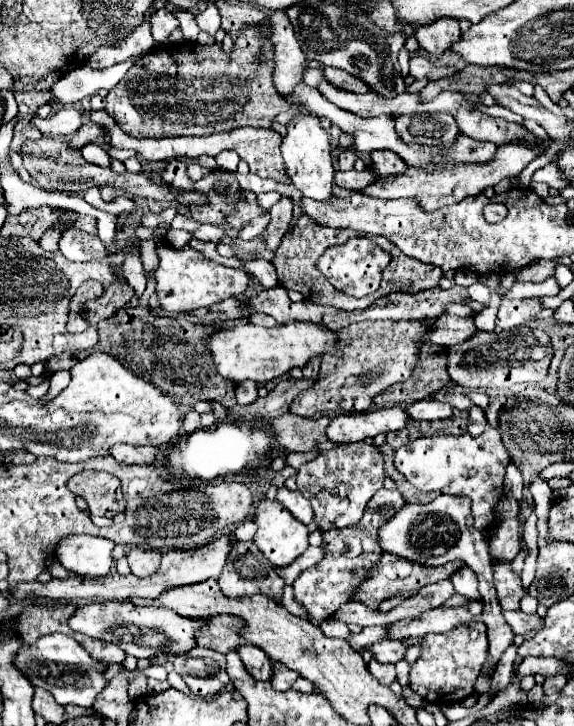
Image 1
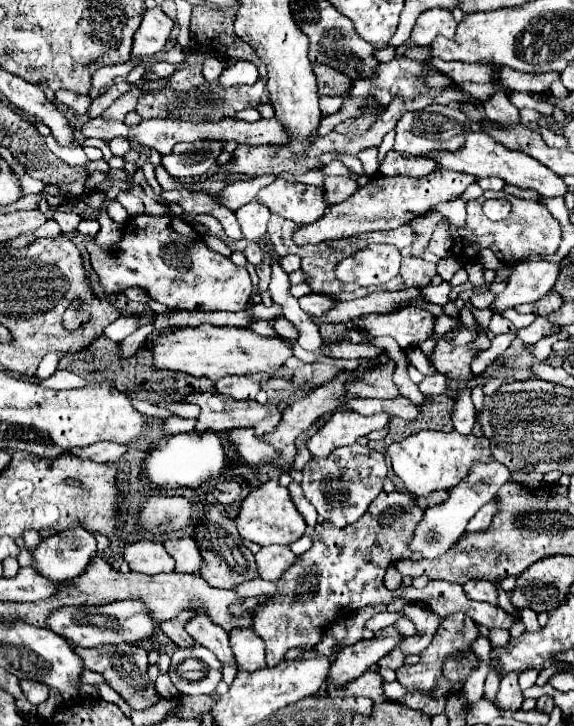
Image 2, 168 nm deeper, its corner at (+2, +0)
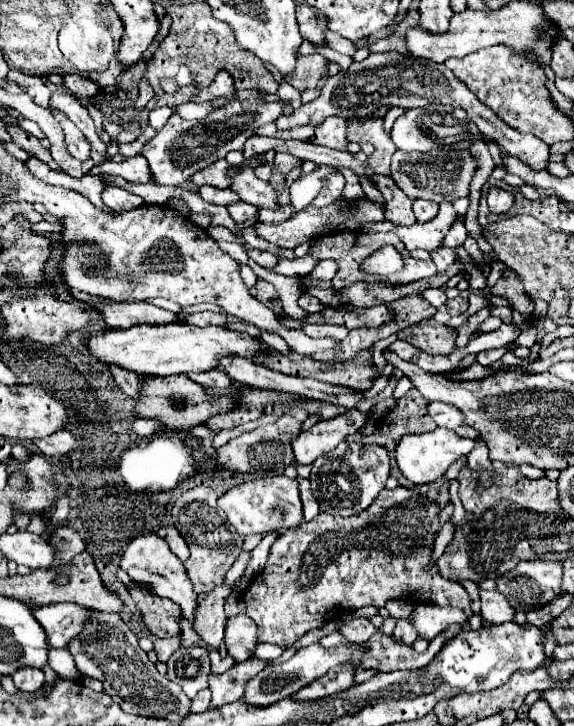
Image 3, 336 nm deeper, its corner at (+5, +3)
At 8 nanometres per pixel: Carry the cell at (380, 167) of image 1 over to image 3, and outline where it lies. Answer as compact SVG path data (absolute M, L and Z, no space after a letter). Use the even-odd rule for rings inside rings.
M397 150L391 162L393 182L411 198L433 202L455 202L469 196L469 184L477 170L477 160L471 150L431 150L427 154L407 154Z

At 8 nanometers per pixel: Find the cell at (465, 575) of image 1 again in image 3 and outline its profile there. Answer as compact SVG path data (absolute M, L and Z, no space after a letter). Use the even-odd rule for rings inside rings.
M479 590L481 596L481 616L489 624L515 622L515 608L495 590Z

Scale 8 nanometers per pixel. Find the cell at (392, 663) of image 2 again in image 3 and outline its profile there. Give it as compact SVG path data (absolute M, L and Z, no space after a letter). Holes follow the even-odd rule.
M411 618L399 620L399 622L397 622L397 626L395 626L393 636L395 636L395 638L399 638L401 642L405 642L405 644L413 644L413 642L417 640L417 630L413 628Z

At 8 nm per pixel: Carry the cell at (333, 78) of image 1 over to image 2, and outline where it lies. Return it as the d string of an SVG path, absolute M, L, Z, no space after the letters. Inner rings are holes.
M314 65L314 75L318 81L318 93L320 95L344 95L344 91L348 91L348 87L352 87L352 81L332 69L332 67L324 67L324 65Z

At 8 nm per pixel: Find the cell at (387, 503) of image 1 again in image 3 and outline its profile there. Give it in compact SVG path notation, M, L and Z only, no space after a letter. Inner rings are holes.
M399 486L395 490L383 490L377 500L365 508L365 512L343 518L331 514L319 514L311 522L301 522L297 528L281 534L269 552L267 568L263 568L241 594L245 602L245 612L259 628L259 642L269 642L275 646L293 646L309 630L321 628L333 616L343 616L363 606L381 608L389 600L413 600L433 602L437 606L457 606L469 608L467 590L455 582L445 580L437 572L437 564L431 562L435 536L439 534L439 512L441 508L419 494L415 488Z

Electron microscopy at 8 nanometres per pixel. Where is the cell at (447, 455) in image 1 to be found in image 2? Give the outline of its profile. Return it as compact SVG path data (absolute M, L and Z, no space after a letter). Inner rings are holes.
M420 431L400 443L392 443L388 447L388 455L392 459L394 473L404 481L406 489L416 497L424 497L438 489L448 491L448 489L456 487L468 475L470 467L476 461L482 461L482 463L494 461L490 443L486 437L460 435L458 431L450 431L450 433Z

